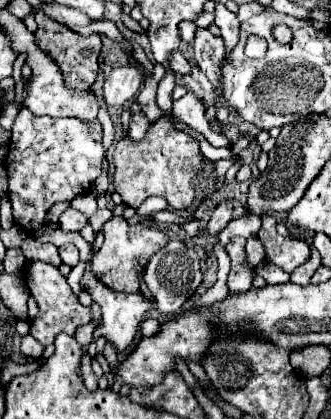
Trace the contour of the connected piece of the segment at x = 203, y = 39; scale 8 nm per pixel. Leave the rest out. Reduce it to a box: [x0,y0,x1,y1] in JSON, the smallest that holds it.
[193,28,225,96]

